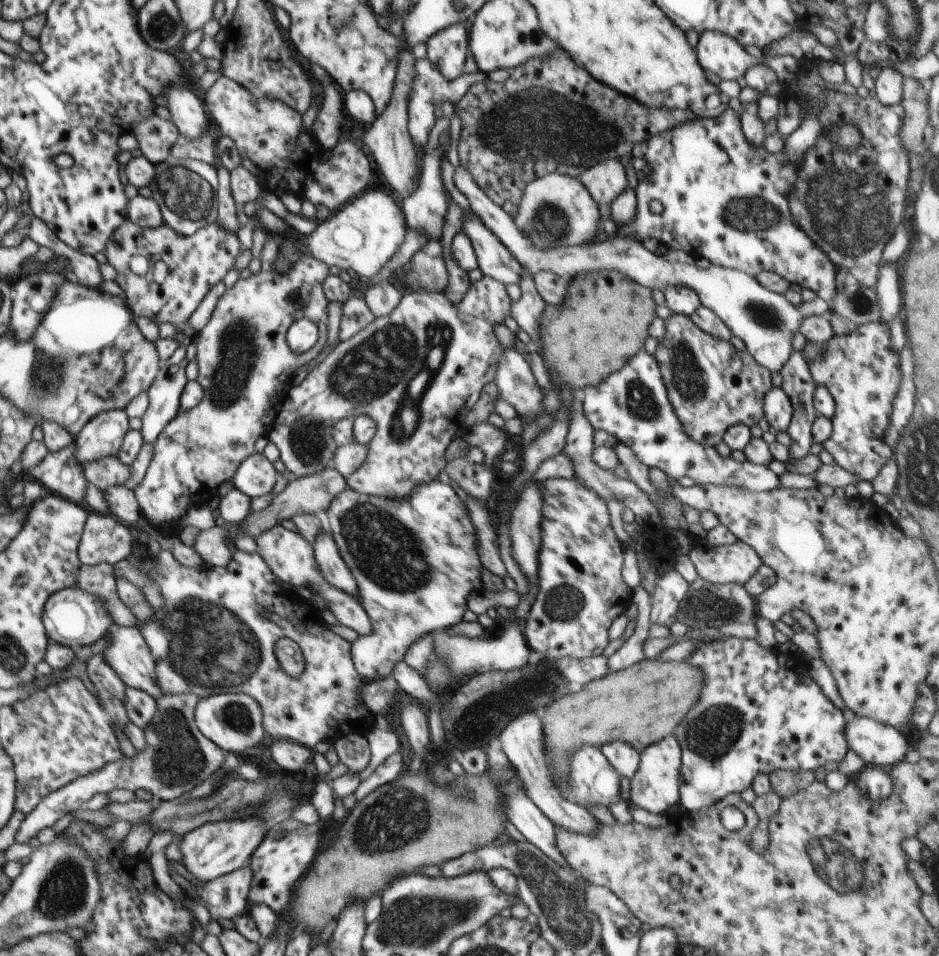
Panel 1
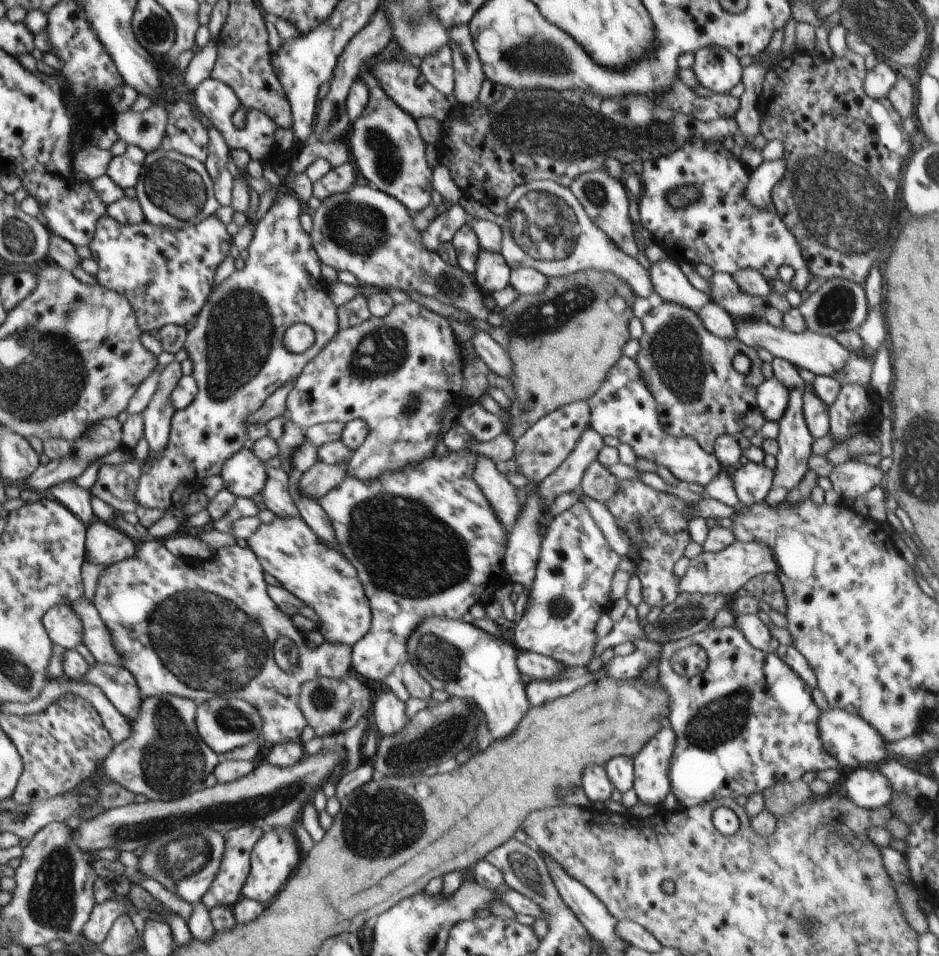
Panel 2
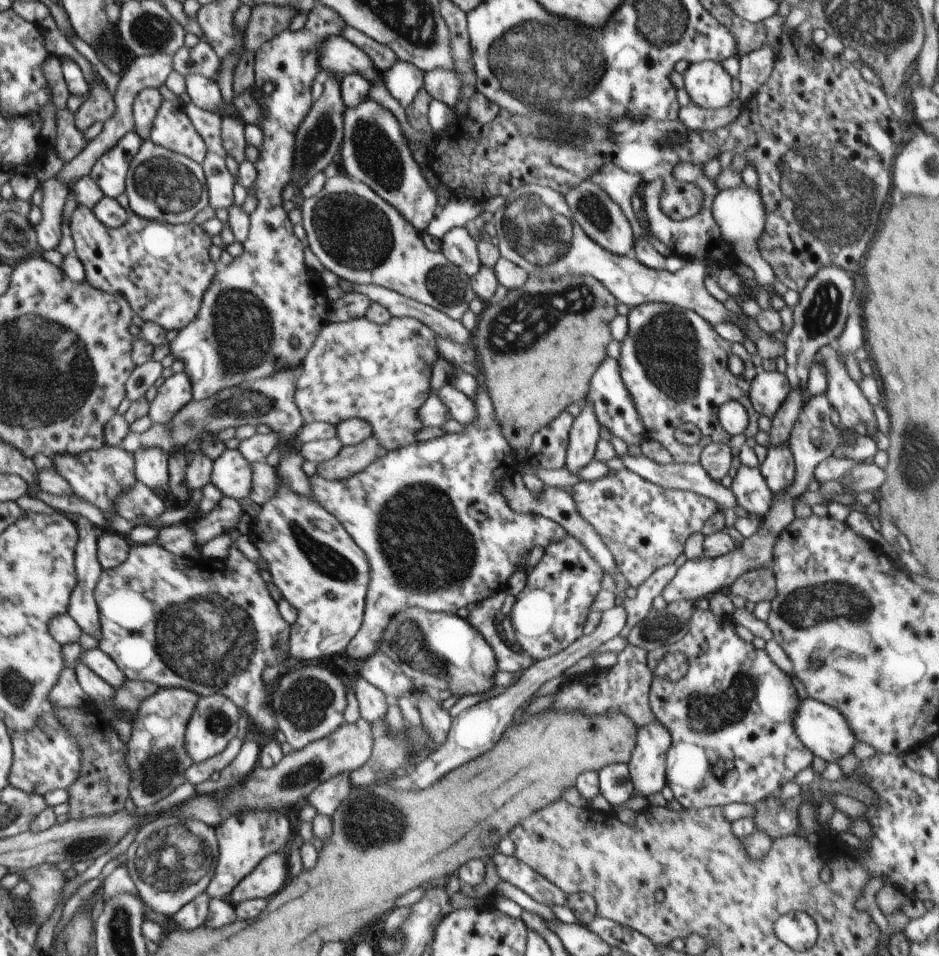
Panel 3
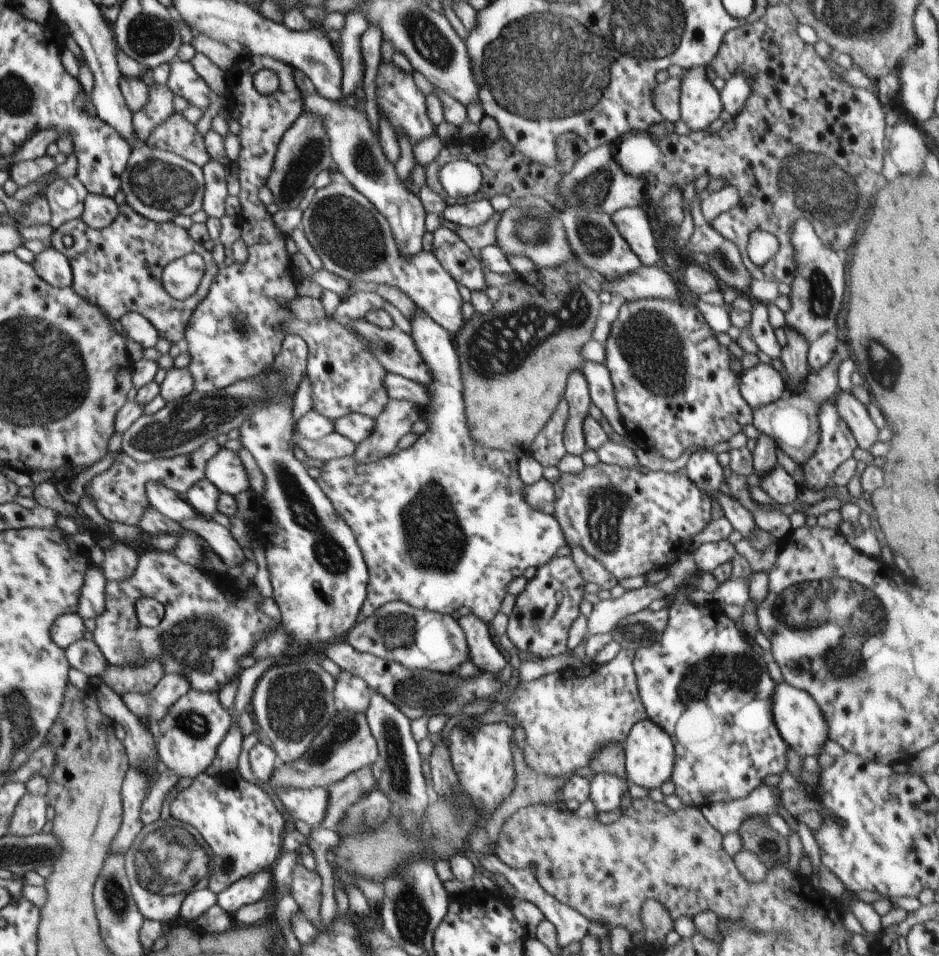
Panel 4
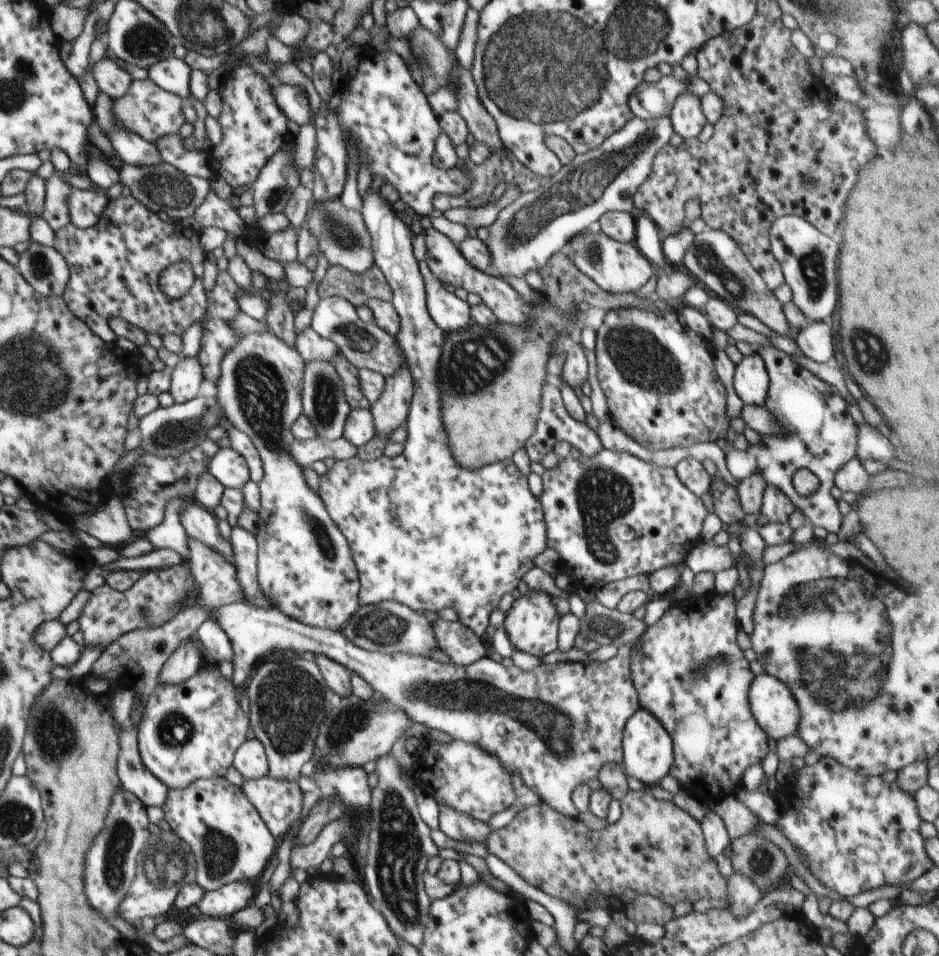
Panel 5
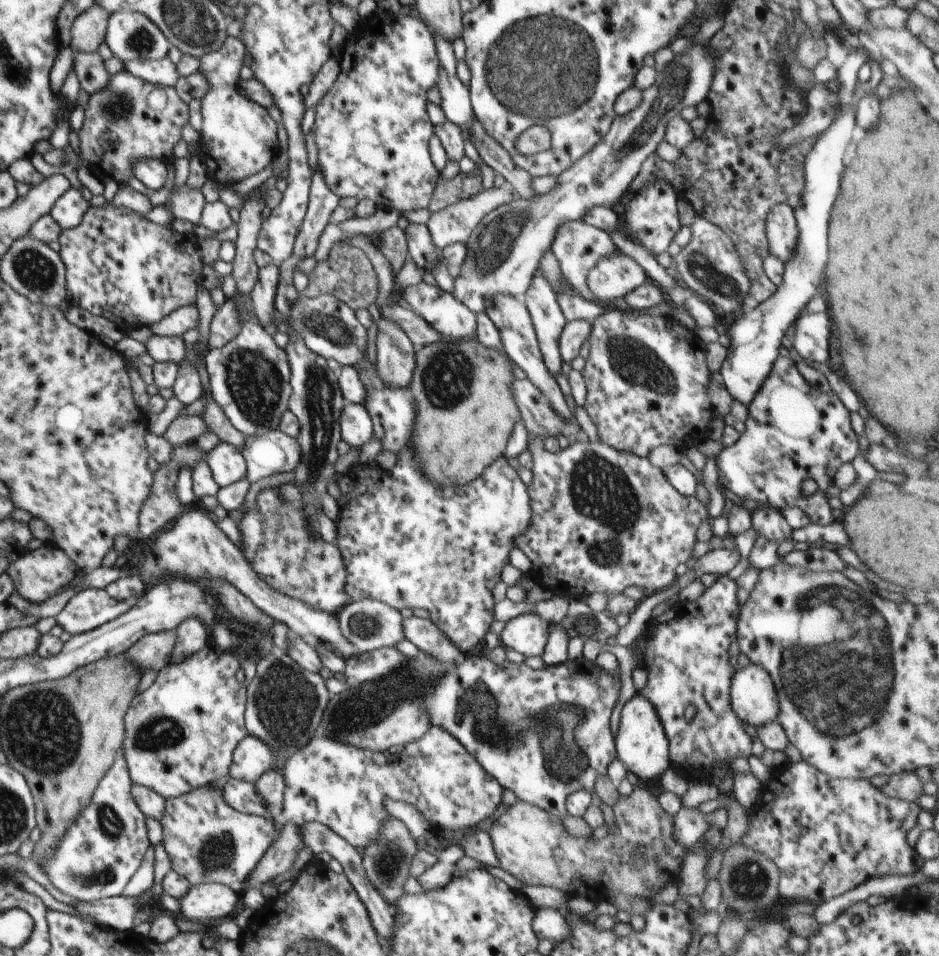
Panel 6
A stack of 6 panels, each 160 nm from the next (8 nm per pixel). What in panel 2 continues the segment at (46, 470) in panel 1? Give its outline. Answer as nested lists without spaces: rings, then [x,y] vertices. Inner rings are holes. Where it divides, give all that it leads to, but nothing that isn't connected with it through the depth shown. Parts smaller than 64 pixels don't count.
[[[69,479],[52,486],[50,492],[58,502],[68,508],[76,518],[80,519],[82,524],[88,526],[98,520],[91,506],[92,496],[90,489],[84,490],[74,480]]]

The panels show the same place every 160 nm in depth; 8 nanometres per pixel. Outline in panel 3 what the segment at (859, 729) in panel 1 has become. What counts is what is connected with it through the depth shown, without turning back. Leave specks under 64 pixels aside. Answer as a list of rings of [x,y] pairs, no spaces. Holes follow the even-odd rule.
[[[806,697],[800,700],[796,714],[792,716],[794,722],[794,732],[800,738],[800,742],[812,752],[827,762],[838,763],[838,760],[852,752],[852,744],[857,744],[856,736],[852,734],[846,718],[832,706],[823,704],[813,697]]]

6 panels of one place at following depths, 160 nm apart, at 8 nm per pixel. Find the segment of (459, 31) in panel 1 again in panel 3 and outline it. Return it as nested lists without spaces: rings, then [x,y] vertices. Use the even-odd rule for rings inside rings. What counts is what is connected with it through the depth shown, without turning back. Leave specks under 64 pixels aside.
[[[436,68],[423,76],[423,86],[432,99],[444,102],[448,108],[456,110],[456,102],[462,96],[462,80],[452,70]]]

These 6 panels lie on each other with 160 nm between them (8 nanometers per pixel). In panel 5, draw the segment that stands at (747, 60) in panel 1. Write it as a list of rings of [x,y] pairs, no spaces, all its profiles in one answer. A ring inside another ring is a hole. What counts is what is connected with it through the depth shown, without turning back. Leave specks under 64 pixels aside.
[[[684,92],[678,96],[670,112],[671,126],[684,141],[697,138],[707,123],[700,100],[698,96]]]

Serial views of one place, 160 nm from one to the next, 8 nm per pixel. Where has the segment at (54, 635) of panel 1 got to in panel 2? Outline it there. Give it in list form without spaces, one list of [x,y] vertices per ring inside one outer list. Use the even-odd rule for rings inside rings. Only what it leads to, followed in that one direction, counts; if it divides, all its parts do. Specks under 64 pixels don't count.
[[[56,604],[42,618],[43,626],[56,648],[76,649],[83,642],[82,620],[72,610],[72,605]]]

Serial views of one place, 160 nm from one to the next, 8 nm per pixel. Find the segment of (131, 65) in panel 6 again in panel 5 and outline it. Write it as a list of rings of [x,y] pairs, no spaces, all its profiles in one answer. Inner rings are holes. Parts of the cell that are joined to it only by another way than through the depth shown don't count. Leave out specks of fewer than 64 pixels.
[[[171,56],[157,64],[152,64],[147,69],[148,79],[156,86],[176,94],[182,100],[186,100],[191,95],[189,82],[192,69],[185,60]]]

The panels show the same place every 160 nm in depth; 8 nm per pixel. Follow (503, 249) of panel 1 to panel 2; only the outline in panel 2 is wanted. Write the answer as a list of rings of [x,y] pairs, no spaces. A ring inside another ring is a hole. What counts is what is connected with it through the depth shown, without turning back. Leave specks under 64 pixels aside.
[[[481,248],[473,275],[477,287],[487,299],[510,283],[510,268],[499,252]]]

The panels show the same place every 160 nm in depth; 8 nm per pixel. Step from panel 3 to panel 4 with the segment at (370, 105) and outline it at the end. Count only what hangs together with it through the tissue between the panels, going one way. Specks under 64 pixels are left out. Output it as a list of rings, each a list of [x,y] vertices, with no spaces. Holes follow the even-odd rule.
[[[302,94],[302,110],[306,114],[314,114],[320,118],[324,132],[328,134],[328,148],[336,164],[337,171],[342,173],[352,188],[356,188],[364,198],[370,200],[370,204],[386,220],[392,230],[394,242],[404,258],[416,255],[418,252],[430,252],[433,247],[434,235],[426,230],[424,210],[419,200],[417,191],[411,188],[407,181],[402,181],[396,176],[395,164],[392,164],[382,146],[380,146],[379,134],[376,134],[370,126],[370,120],[365,112],[344,106],[338,102],[328,102],[326,98],[318,94]]]

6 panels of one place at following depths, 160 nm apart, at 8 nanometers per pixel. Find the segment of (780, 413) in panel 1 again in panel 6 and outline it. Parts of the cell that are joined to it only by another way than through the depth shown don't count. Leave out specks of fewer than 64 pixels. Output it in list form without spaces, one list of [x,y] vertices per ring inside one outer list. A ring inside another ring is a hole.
[[[850,50],[846,62],[837,71],[840,89],[839,116],[837,120],[816,138],[812,150],[804,158],[804,188],[798,206],[794,206],[794,218],[798,228],[798,242],[794,256],[784,262],[784,281],[777,292],[750,312],[743,312],[731,321],[729,356],[724,360],[719,373],[724,385],[736,401],[748,406],[761,390],[762,384],[779,358],[781,340],[789,327],[799,318],[799,313],[808,305],[816,292],[822,292],[822,276],[828,262],[828,216],[834,200],[840,192],[840,178],[848,158],[852,158],[852,130],[857,125],[854,118],[856,106],[857,75],[868,62],[866,52]]]

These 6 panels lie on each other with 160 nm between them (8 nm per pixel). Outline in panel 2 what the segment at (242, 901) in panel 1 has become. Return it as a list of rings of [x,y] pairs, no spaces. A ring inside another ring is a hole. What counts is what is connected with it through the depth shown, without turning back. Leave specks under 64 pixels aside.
[[[238,826],[224,834],[226,844],[220,870],[201,901],[206,908],[233,907],[242,898],[240,892],[250,874],[252,850],[265,830],[256,826]]]

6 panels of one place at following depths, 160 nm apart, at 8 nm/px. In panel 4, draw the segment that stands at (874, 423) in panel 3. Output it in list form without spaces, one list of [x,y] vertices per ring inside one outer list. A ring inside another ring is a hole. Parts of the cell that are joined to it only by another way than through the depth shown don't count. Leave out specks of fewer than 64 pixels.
[[[839,390],[835,398],[836,410],[848,424],[858,447],[868,451],[878,442],[879,430],[876,428],[872,418],[870,418],[866,406],[852,392]]]

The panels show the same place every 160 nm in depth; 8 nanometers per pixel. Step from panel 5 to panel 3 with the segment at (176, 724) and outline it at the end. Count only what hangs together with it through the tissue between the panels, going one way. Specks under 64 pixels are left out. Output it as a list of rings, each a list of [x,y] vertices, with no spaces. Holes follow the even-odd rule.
[[[200,696],[184,732],[184,752],[188,752],[188,758],[200,763],[221,753],[230,744],[230,740],[237,737],[238,720],[240,708],[224,696]]]

